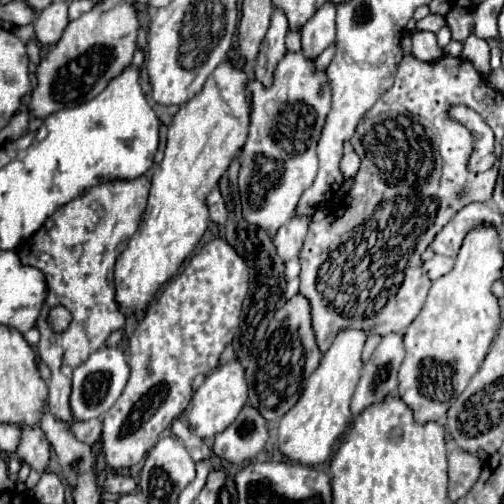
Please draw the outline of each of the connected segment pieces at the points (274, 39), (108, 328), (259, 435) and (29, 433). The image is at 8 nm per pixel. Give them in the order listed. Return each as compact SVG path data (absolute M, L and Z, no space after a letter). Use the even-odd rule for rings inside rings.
M275 8L271 14L271 26L269 32L265 36L265 40L261 42L261 50L257 56L257 64L255 64L255 78L261 80L265 86L271 84L273 78L273 70L277 66L277 62L285 56L287 48L285 48L285 34L287 34L287 16L281 8Z
M145 176L135 180L103 182L61 206L29 240L17 248L21 260L29 266L41 268L49 284L49 296L37 320L37 328L41 332L37 352L51 368L47 400L49 412L69 428L75 424L69 404L73 370L97 348L105 346L105 340L113 330L121 330L125 326L125 314L115 300L113 270L117 258L127 248L129 238L141 222L147 206L147 194L149 180ZM55 306L67 308L73 316L71 324L63 332L55 332L47 322L47 316Z
M247 404L235 422L215 436L213 452L221 460L241 464L245 460L253 460L263 450L267 438L267 420L259 414L257 408Z
M21 428L21 444L17 450L17 456L27 462L33 470L39 474L47 472L49 466L49 454L51 454L51 444L41 432L41 428Z

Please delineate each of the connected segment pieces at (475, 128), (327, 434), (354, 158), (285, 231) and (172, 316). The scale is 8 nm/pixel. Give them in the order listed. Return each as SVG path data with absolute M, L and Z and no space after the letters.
M453 106L451 118L463 124L473 136L473 152L469 156L468 168L473 172L491 168L495 162L491 128L481 120L477 112L467 106Z
M341 328L331 348L323 354L317 370L305 380L305 388L297 404L283 416L279 424L279 450L299 464L321 464L331 454L335 440L345 432L351 420L351 398L361 378L361 354L367 342L367 332L357 328Z
M347 144L345 154L343 154L343 158L341 158L341 172L343 172L345 180L349 180L349 178L353 178L353 176L357 174L357 170L359 170L359 156L357 156L357 154L353 152L353 148Z
M295 214L285 226L279 228L279 232L273 238L273 244L277 248L277 254L283 258L283 262L291 260L301 252L305 234L307 234L307 224L309 216L305 214Z
M213 238L189 260L183 274L177 274L161 290L159 298L147 306L143 320L139 322L129 340L129 350L131 350L129 382L121 398L113 404L113 408L109 408L109 412L105 412L101 444L103 444L105 464L111 470L121 472L139 464L147 454L147 450L159 440L159 434L165 428L169 428L177 416L181 416L181 412L187 408L193 396L191 390L193 378L213 368L225 346L235 336L239 328L241 304L247 292L249 292L249 270L245 260L225 238Z

